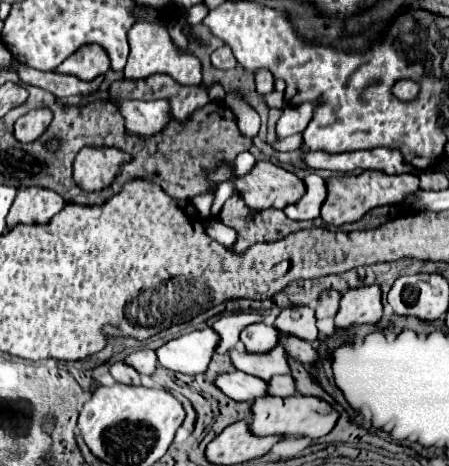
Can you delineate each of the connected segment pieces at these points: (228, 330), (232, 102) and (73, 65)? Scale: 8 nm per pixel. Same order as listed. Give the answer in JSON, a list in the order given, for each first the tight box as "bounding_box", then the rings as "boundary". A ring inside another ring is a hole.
[{"bounding_box":[212,313,260,353],"boundary":[[[236,313],[236,315],[220,317],[218,321],[214,321],[212,329],[220,337],[216,345],[216,353],[226,353],[228,349],[232,349],[240,341],[240,331],[258,321],[260,321],[260,315],[256,313]]]},{"bounding_box":[226,95,260,139],"boundary":[[[228,95],[226,97],[226,103],[230,105],[230,109],[236,115],[240,133],[244,137],[254,139],[258,135],[258,131],[260,131],[260,117],[258,117],[258,113],[252,107],[248,107],[248,103],[244,103],[238,95]]]},{"bounding_box":[56,45,110,81],"boundary":[[[88,45],[88,49],[80,49],[80,53],[68,57],[60,67],[56,67],[56,73],[74,75],[82,81],[92,81],[98,75],[104,75],[110,69],[108,55],[100,49],[100,45]]]}]

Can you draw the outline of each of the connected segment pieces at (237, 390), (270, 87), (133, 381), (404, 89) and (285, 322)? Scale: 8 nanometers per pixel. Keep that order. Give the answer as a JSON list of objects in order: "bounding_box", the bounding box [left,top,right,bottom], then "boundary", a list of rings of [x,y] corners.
[{"bounding_box":[214,371,268,401],"boundary":[[[232,371],[232,373],[222,373],[216,377],[214,385],[230,399],[234,401],[252,401],[252,397],[262,397],[268,395],[264,393],[266,381],[260,381],[252,375]]]},{"bounding_box":[256,69,274,95],"boundary":[[[260,69],[260,71],[256,73],[256,91],[258,91],[260,95],[268,95],[268,93],[274,91],[274,77],[272,77],[272,73],[268,73],[266,69]]]},{"bounding_box":[110,361,140,385],"boundary":[[[116,361],[110,365],[110,375],[114,377],[114,381],[124,385],[140,385],[140,375],[132,367],[122,365],[122,361]]]},{"bounding_box":[392,79,420,101],"boundary":[[[400,79],[394,87],[392,87],[392,95],[398,97],[400,101],[410,101],[410,99],[416,99],[420,89],[420,85],[416,81],[410,81],[410,79]]]},{"bounding_box":[276,305,318,341],"boundary":[[[304,305],[286,307],[276,317],[276,329],[284,333],[292,333],[304,341],[316,341],[318,339],[318,327],[314,319],[314,311]]]}]

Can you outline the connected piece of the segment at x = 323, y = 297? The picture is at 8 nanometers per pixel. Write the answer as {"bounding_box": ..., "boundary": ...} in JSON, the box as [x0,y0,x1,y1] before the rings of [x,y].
{"bounding_box":[316,289,340,319],"boundary":[[[324,289],[318,297],[318,309],[316,309],[316,319],[324,319],[324,317],[334,317],[336,309],[340,305],[340,293],[334,289]]]}

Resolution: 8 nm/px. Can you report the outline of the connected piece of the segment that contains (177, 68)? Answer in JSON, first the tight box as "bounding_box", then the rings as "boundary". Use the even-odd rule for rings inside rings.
{"bounding_box":[124,21,202,85],"boundary":[[[140,21],[128,31],[128,43],[130,43],[130,57],[128,57],[128,63],[124,69],[124,79],[138,81],[138,79],[146,79],[154,73],[166,73],[180,85],[198,85],[202,81],[201,62],[194,60],[194,55],[189,51],[178,51],[164,25]]]}

